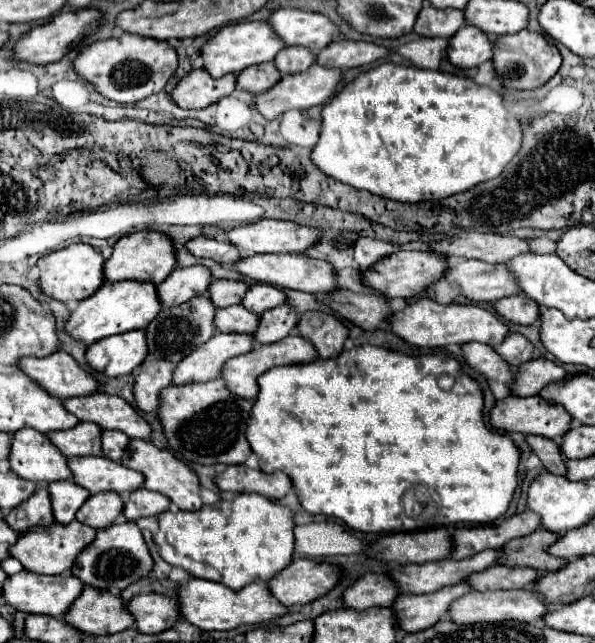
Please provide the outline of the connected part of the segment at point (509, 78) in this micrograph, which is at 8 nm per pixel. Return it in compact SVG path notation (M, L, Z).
M521 30L519 34L499 36L495 40L493 62L495 62L497 76L503 80L505 88L509 88L509 90L535 90L557 74L557 70L561 66L561 54L553 44L549 44L543 38L543 34Z

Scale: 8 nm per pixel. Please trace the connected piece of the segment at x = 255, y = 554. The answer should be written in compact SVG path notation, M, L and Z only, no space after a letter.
M237 494L233 500L219 500L197 512L161 512L153 540L159 554L171 566L179 566L195 578L223 582L241 590L253 580L271 578L291 564L293 514L259 494Z

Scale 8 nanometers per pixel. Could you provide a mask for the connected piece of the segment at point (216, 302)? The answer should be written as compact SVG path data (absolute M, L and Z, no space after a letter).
M213 280L209 284L209 298L215 308L227 308L233 304L241 304L241 298L247 290L247 284L235 280Z

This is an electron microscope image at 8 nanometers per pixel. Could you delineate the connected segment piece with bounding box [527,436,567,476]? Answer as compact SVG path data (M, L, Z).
M527 436L527 444L539 456L539 460L543 462L543 466L551 474L565 476L565 472L567 472L565 458L563 458L559 446L553 440L547 440L547 438L541 438L541 436Z

